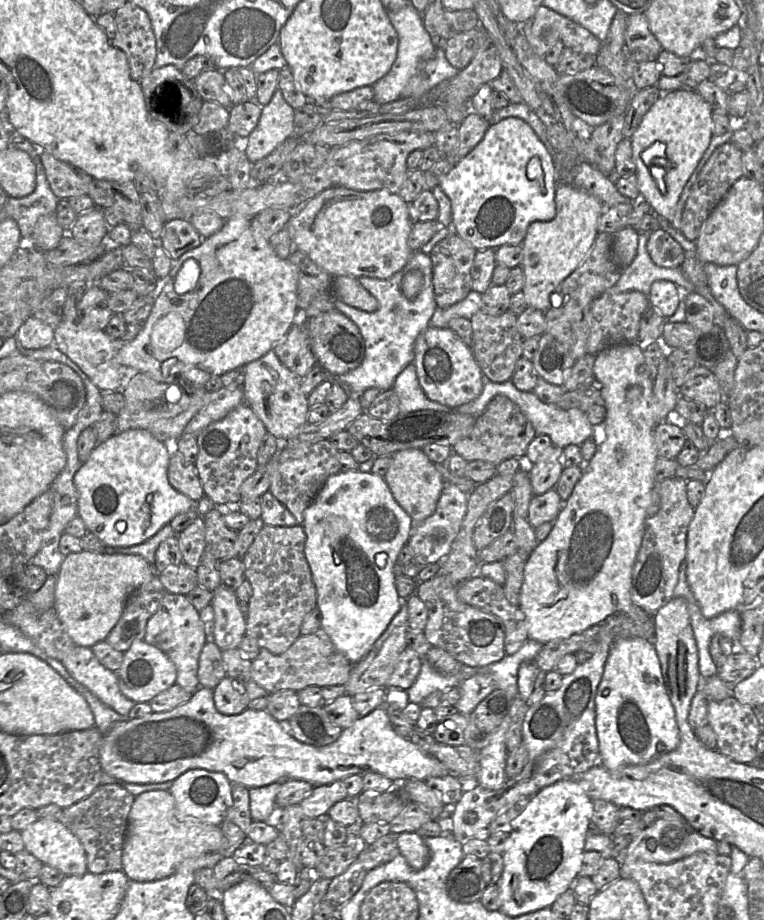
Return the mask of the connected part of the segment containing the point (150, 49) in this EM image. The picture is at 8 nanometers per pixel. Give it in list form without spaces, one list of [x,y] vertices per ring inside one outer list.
[[[131,1],[113,15],[117,32],[111,43],[125,53],[132,79],[140,82],[155,68],[157,48],[151,19],[144,9]]]

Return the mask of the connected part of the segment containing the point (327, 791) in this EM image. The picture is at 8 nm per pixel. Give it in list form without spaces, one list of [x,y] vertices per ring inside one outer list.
[[[340,780],[315,786],[312,793],[299,805],[305,818],[325,818],[334,804],[347,798],[346,788]]]

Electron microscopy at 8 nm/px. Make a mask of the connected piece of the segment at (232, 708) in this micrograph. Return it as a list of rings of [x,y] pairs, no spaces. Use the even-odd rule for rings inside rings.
[[[227,675],[214,688],[214,703],[218,711],[225,715],[242,713],[249,705],[246,683]]]

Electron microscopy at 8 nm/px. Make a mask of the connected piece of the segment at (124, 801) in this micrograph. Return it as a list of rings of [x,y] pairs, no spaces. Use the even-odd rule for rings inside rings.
[[[118,784],[100,785],[87,798],[63,809],[59,821],[81,842],[90,873],[101,874],[123,869],[123,848],[134,800],[135,796]]]

